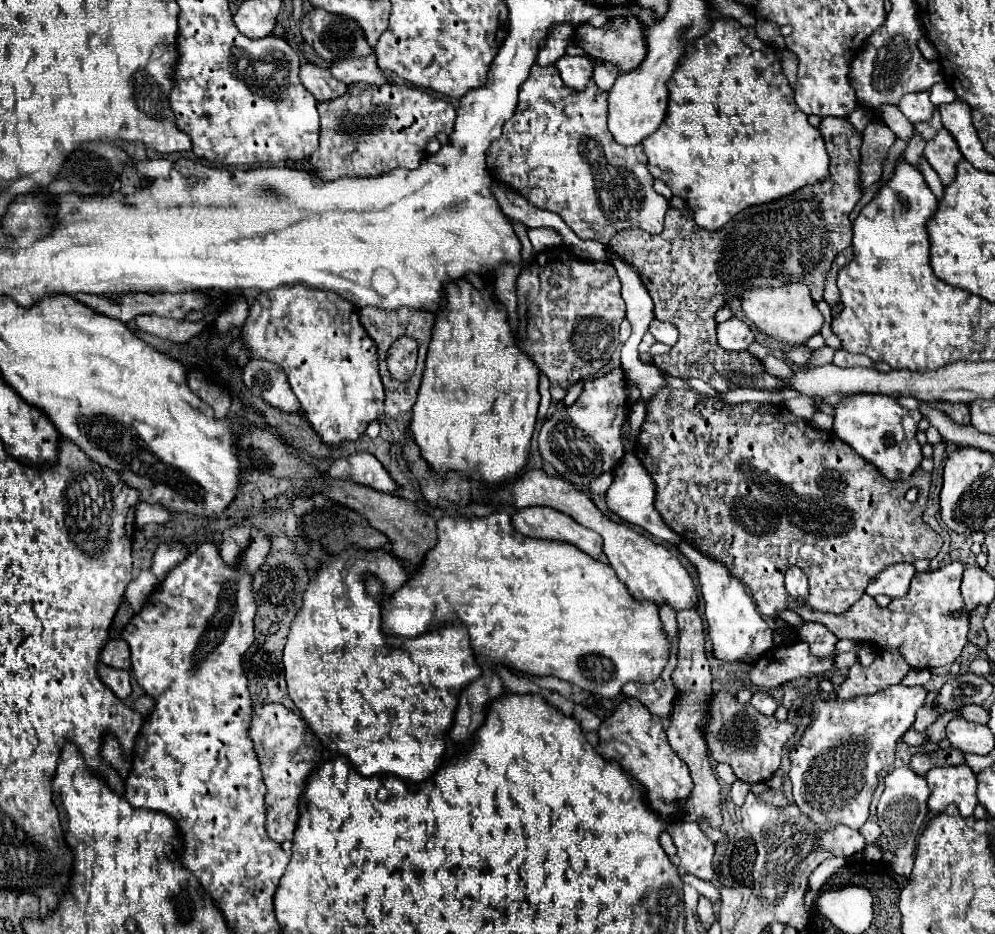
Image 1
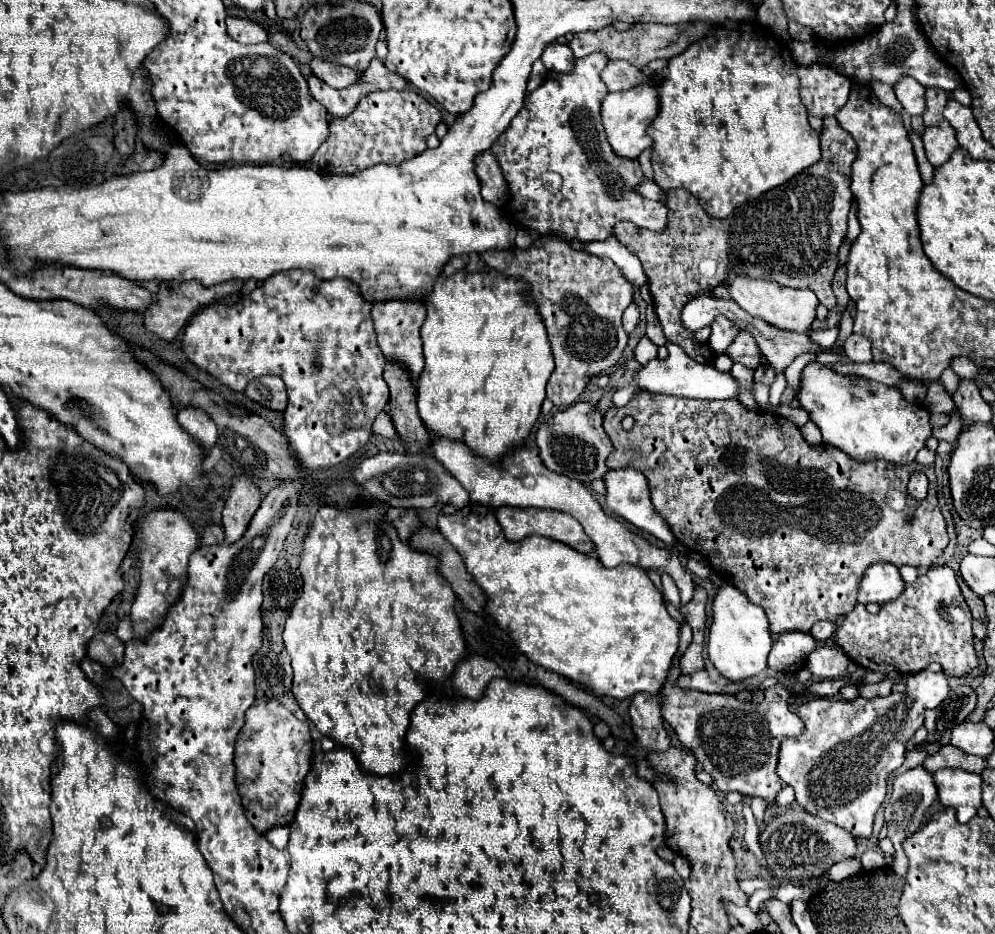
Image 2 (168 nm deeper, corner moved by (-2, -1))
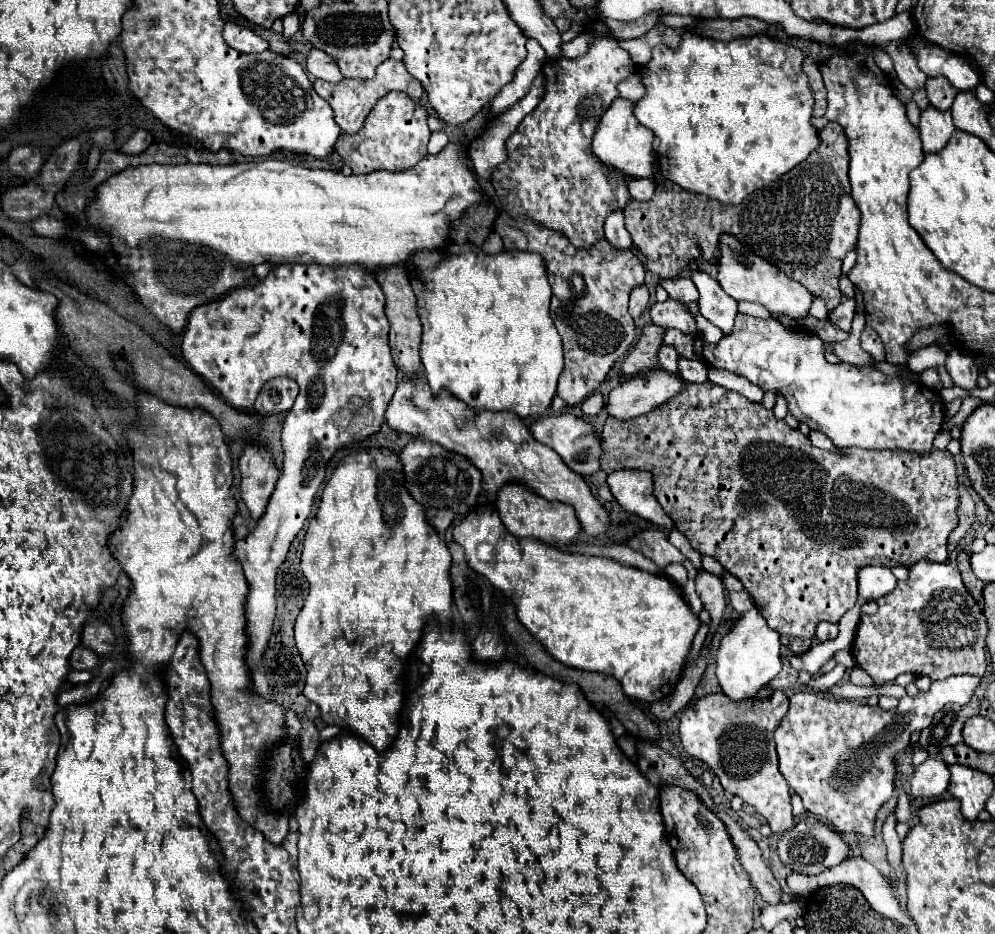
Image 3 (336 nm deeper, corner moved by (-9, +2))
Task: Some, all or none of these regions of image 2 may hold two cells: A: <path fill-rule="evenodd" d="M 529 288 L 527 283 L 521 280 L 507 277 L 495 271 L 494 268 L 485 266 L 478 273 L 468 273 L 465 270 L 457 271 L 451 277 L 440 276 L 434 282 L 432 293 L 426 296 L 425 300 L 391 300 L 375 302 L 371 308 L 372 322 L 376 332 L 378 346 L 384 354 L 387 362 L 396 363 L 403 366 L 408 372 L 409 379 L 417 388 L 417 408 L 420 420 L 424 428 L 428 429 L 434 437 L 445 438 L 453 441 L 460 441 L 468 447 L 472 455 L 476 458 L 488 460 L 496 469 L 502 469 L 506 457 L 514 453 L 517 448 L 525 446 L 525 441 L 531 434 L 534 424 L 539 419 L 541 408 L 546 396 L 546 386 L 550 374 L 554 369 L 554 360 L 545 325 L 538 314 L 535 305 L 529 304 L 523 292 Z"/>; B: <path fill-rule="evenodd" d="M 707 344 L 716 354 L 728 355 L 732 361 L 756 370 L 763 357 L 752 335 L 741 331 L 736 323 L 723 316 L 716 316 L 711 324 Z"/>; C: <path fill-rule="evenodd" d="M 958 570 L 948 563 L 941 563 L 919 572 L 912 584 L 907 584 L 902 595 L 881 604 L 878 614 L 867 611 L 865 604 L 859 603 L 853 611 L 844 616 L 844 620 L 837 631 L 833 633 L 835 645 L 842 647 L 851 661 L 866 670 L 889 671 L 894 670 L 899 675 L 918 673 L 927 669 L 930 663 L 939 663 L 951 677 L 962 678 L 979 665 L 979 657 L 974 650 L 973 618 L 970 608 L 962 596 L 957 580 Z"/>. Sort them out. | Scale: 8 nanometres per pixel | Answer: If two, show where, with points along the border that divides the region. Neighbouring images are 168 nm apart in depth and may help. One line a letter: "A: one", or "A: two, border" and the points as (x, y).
A: two, border (423, 301), (426, 318), (419, 332), (424, 366), (418, 375), (416, 384)
B: two, border (741, 331), (725, 351), (725, 354)
C: one

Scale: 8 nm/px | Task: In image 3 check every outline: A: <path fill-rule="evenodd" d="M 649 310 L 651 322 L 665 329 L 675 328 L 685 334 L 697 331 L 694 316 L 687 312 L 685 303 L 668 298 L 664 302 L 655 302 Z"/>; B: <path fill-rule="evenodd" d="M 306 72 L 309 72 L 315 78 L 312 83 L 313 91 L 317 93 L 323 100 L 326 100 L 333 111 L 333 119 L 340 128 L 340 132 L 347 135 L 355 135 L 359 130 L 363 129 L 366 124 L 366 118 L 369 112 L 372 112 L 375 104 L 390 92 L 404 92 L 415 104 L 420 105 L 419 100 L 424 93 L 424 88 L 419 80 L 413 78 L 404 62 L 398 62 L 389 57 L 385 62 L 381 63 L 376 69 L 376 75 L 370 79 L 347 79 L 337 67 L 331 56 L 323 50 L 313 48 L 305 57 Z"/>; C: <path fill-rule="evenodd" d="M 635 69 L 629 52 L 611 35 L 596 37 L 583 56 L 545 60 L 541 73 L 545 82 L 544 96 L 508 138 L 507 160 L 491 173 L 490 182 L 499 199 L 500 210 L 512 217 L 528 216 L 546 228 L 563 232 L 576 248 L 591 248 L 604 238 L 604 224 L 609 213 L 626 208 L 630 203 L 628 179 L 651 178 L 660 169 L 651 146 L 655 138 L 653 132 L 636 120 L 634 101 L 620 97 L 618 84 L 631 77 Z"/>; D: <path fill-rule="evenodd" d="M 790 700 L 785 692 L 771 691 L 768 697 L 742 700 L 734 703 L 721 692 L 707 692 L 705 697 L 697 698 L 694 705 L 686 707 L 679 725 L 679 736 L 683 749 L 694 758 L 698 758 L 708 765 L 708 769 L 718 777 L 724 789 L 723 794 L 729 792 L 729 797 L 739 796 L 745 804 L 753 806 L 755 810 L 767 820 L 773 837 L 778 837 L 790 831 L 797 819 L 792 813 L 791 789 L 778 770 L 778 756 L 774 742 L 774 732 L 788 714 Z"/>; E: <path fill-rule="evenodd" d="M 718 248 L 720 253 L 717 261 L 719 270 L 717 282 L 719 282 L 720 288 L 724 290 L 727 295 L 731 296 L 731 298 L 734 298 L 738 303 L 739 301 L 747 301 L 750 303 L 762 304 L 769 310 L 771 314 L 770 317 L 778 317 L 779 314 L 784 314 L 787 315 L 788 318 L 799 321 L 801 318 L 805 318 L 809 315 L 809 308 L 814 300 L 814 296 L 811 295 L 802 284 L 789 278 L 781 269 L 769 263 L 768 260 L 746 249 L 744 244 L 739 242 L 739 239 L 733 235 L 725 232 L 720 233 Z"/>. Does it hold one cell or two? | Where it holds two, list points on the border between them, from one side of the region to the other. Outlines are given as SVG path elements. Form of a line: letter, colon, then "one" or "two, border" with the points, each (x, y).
A: one
B: two, border (343, 78), (335, 82), (320, 78), (315, 79)
C: two, border (619, 97), (598, 119), (590, 149), (608, 169), (628, 178)
D: one
E: one

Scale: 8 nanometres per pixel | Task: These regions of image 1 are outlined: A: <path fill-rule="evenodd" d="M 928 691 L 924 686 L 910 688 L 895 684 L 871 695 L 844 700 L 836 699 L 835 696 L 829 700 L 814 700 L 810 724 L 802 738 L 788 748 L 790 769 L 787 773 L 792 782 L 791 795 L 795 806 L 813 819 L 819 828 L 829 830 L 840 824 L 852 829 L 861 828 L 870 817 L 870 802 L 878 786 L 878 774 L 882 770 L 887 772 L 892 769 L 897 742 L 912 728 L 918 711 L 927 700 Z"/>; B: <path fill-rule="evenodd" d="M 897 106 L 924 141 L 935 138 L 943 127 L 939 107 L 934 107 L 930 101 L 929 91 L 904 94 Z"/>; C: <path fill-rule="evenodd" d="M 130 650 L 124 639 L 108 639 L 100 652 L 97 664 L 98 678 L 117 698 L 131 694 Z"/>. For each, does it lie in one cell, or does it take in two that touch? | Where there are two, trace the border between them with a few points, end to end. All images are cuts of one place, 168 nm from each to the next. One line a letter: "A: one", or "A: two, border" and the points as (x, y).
A: one
B: two, border (935, 107), (930, 117), (917, 121), (913, 125)
C: two, border (99, 661), (115, 668), (128, 670)

